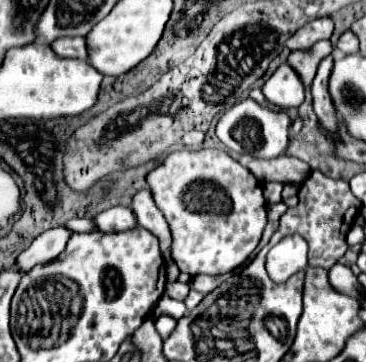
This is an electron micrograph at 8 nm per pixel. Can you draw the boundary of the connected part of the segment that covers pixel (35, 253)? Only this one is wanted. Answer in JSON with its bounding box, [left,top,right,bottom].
[16,227,72,273]

